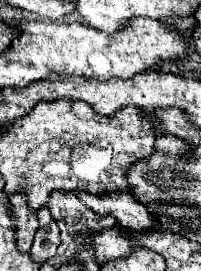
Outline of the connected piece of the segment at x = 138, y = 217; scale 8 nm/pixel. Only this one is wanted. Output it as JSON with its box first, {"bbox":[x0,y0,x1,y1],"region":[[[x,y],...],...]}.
{"bbox":[78,191,156,229],"region":[[[78,191],[78,199],[98,215],[114,215],[120,225],[130,225],[130,229],[146,229],[146,225],[156,225],[152,215],[142,207],[128,191],[92,195]]]}

